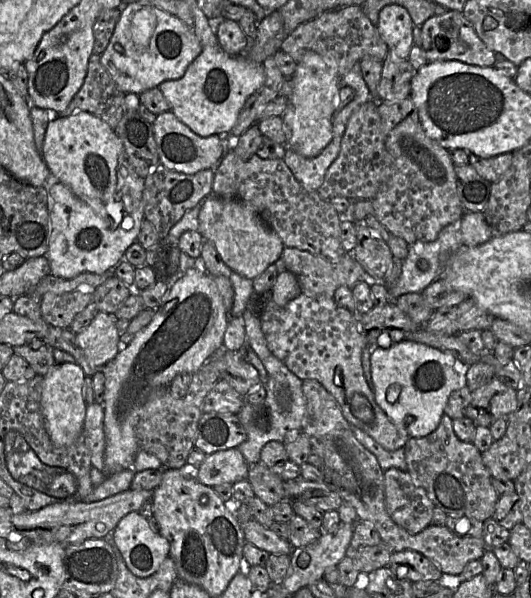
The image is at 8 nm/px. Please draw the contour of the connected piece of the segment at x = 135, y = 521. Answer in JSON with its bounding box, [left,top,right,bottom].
[111,511,170,577]

